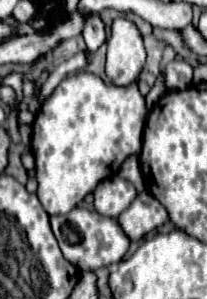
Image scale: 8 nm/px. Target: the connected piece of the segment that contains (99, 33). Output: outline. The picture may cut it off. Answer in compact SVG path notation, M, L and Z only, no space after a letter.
M90 16L86 26L84 26L84 32L82 32L84 40L86 40L86 46L90 52L96 52L104 42L106 42L106 32L102 26L94 26L94 18Z

